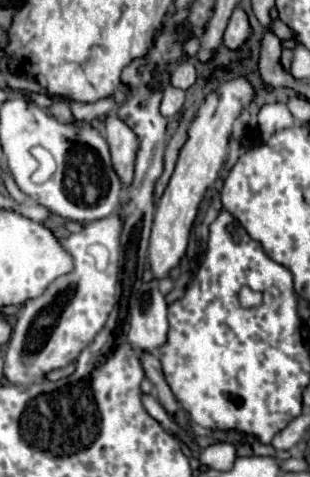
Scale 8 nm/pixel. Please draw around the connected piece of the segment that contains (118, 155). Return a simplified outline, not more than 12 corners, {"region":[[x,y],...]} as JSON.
{"region":[[107,115],[105,139],[123,189],[131,185],[139,139],[117,115]]}

